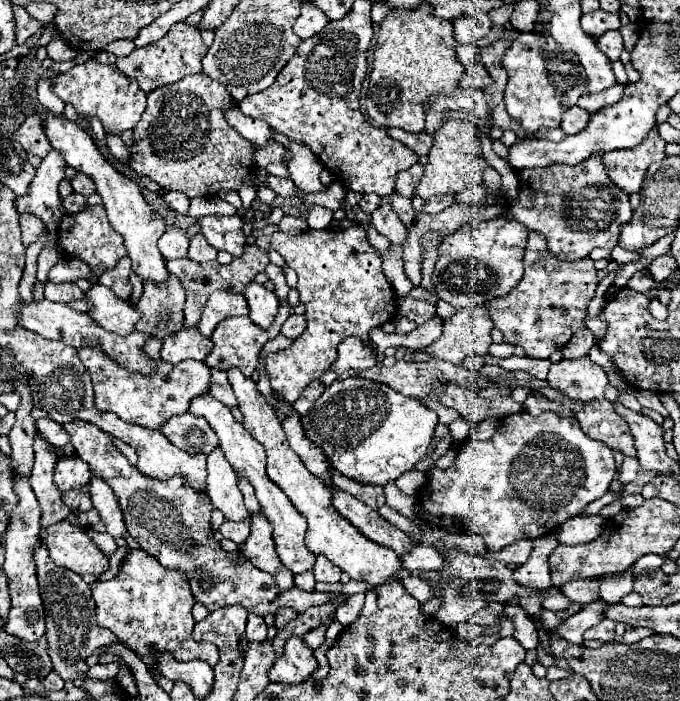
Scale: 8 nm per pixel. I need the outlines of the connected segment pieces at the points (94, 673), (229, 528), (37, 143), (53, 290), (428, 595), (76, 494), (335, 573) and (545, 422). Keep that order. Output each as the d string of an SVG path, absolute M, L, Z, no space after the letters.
M98 663L98 665L90 667L90 671L88 671L86 677L98 679L98 681L110 681L110 679L116 677L118 669L120 669L118 663Z
M246 517L242 521L224 521L220 527L220 533L238 545L244 543L250 535L250 517Z
M34 115L26 117L26 121L18 127L18 131L14 133L16 141L22 145L22 149L28 155L36 155L36 157L46 157L50 147L48 137L44 135L42 127L40 127L40 119L34 119Z
M46 281L44 285L44 297L52 299L56 303L68 303L68 301L76 301L80 299L80 289L74 283L54 283L54 281Z
M406 577L406 579L402 579L402 585L404 585L404 589L406 589L410 595L414 595L420 603L428 603L428 601L434 597L434 591L432 591L420 577Z
M90 483L84 489L72 489L68 493L64 493L64 503L68 503L70 509L78 509L78 511L88 511L92 509L92 499L90 499Z
M316 555L316 565L314 565L314 577L316 581L326 581L326 583L338 583L340 581L340 569L332 565L324 555Z
M526 411L502 419L500 427L488 441L468 439L452 467L430 469L428 483L418 505L426 517L450 517L456 525L470 533L482 535L486 549L500 551L518 539L532 539L554 532L554 527L568 517L580 515L592 501L602 497L616 475L612 449L602 441L588 439L574 417L560 417L554 413L530 415Z

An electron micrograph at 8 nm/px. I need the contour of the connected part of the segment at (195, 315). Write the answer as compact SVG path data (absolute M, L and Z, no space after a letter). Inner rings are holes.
M246 245L244 253L240 257L234 257L232 263L228 263L228 265L220 265L218 261L194 263L190 259L166 261L166 269L180 279L180 283L182 283L182 287L186 291L184 319L186 319L186 325L190 325L190 327L194 327L200 321L204 303L210 297L210 293L214 293L216 289L224 289L224 291L232 291L232 293L242 293L244 287L254 279L254 275L262 273L266 269L266 265L268 265L268 253L264 249L256 249L256 245Z

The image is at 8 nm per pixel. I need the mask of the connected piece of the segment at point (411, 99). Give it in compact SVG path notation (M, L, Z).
M432 5L418 9L394 9L382 21L376 41L374 67L370 71L366 111L378 127L398 127L408 133L422 133L424 119L436 95L456 89L464 69L456 59L452 23L434 17Z

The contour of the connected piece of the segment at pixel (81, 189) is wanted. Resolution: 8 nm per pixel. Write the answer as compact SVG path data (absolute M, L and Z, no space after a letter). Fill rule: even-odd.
M78 171L78 173L74 175L74 179L72 179L72 187L74 187L74 191L80 193L80 195L90 195L90 193L96 191L94 181L92 181L88 175L80 173L80 171Z

